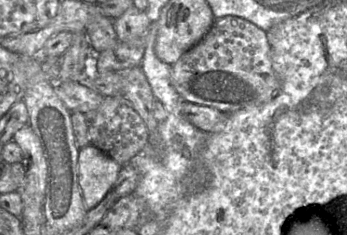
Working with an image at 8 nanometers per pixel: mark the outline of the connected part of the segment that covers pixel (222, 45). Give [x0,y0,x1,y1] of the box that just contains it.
[171,16,281,113]

